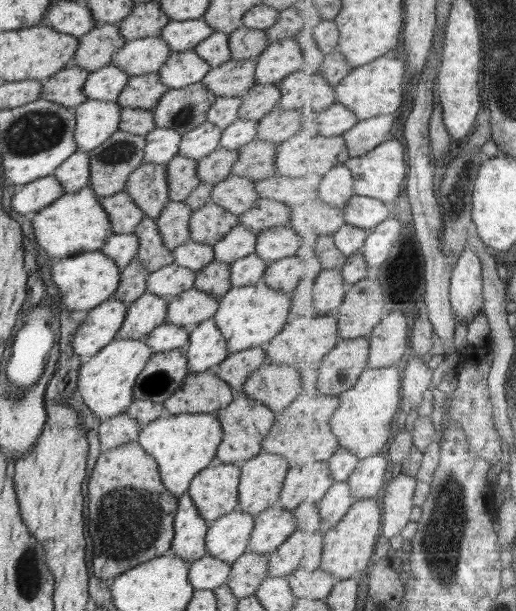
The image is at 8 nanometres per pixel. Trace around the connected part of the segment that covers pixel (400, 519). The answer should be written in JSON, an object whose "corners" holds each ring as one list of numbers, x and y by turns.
{"corners":[[403,473,391,479,386,489,383,505,385,514,384,534,389,539,401,534,407,524,411,522,413,508,417,506,415,496,419,482,417,477]]}

